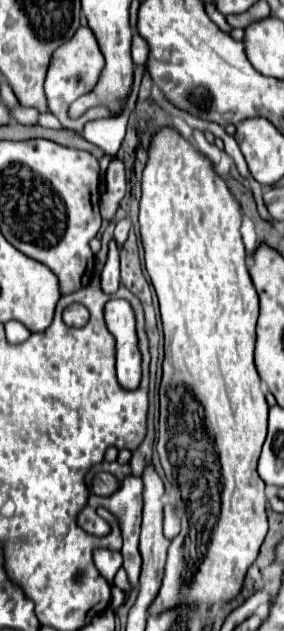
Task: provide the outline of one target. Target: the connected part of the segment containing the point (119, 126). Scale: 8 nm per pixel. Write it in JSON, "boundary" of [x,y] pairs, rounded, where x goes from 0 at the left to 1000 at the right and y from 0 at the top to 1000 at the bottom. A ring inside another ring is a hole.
{"boundary":[[[415,184],[415,187],[359,187],[359,190],[331,190],[310,193],[289,206],[289,216],[310,219],[310,225],[338,228],[345,235],[359,235],[373,241],[373,250],[352,254],[352,266],[359,271],[359,284],[370,290],[370,276],[387,250],[401,247],[437,222],[444,212],[444,184]]]}

